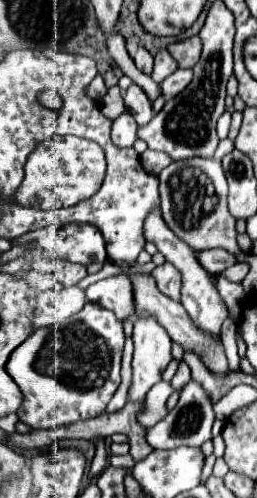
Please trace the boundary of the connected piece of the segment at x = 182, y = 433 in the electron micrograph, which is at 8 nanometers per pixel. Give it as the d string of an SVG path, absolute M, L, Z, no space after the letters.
M191 378L191 382L181 390L177 406L169 410L169 414L161 422L157 422L151 430L147 430L145 440L151 448L163 448L163 450L177 446L201 446L211 438L213 420L215 420L215 412L209 394L203 390L203 386L197 380Z

